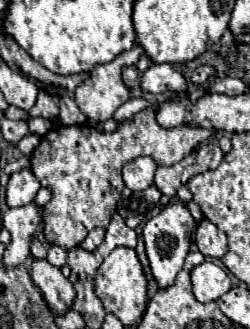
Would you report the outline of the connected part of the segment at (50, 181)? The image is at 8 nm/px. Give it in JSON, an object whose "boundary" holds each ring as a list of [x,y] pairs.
{"boundary":[[[152,107],[120,121],[118,129],[112,133],[98,131],[88,125],[60,125],[50,129],[40,139],[40,145],[34,149],[30,159],[36,179],[42,183],[42,187],[48,187],[52,191],[52,199],[44,207],[46,241],[70,251],[72,247],[78,247],[92,229],[106,229],[116,211],[116,201],[122,193],[120,171],[124,163],[140,155],[150,155],[158,165],[174,165],[214,133],[216,131],[186,125],[176,129],[162,129],[156,123]]]}

